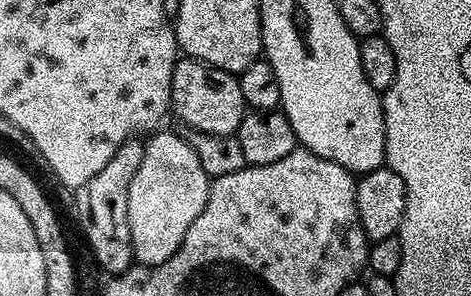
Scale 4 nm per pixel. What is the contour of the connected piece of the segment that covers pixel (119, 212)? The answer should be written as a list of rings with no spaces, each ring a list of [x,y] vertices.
[[[141,138],[127,139],[116,153],[112,153],[112,161],[92,177],[83,187],[77,188],[74,207],[78,210],[78,227],[86,238],[88,246],[94,250],[94,259],[113,277],[129,271],[135,262],[132,249],[132,233],[128,229],[128,189],[132,185],[132,177],[136,177],[136,169],[140,169],[140,161],[144,161],[146,144]]]

